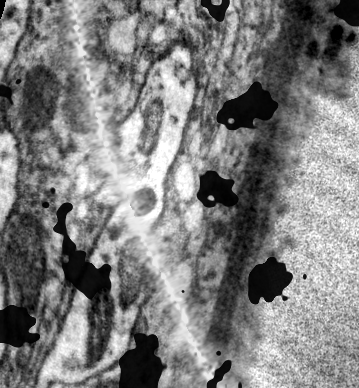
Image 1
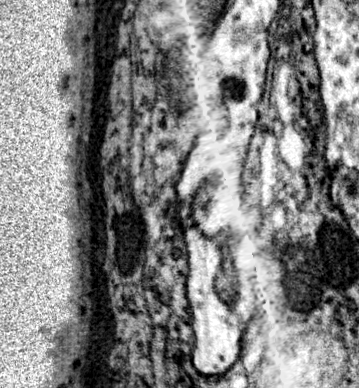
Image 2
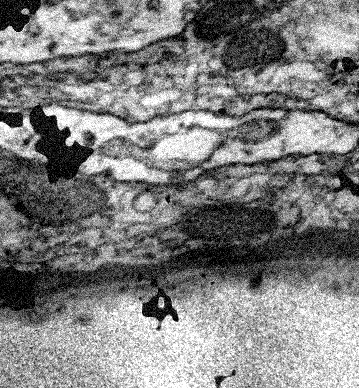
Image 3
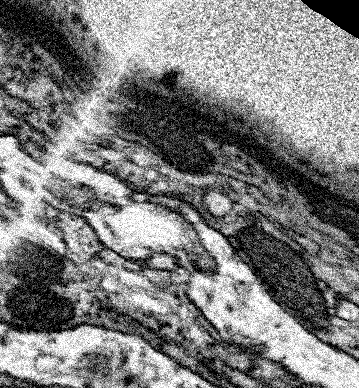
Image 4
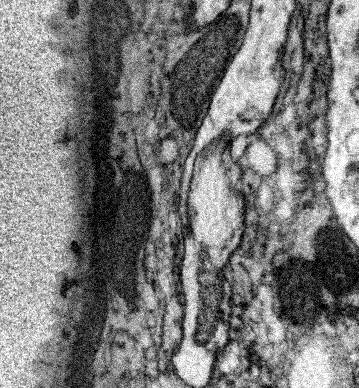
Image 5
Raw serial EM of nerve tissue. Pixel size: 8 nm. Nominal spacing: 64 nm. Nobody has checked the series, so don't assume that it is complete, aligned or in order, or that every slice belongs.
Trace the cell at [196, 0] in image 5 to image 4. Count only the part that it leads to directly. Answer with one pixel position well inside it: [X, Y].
[347, 310]

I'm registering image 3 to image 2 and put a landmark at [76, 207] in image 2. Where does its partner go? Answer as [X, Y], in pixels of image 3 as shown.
[198, 283]

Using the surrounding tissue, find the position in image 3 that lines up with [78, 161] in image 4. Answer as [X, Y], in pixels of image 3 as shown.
[280, 156]

